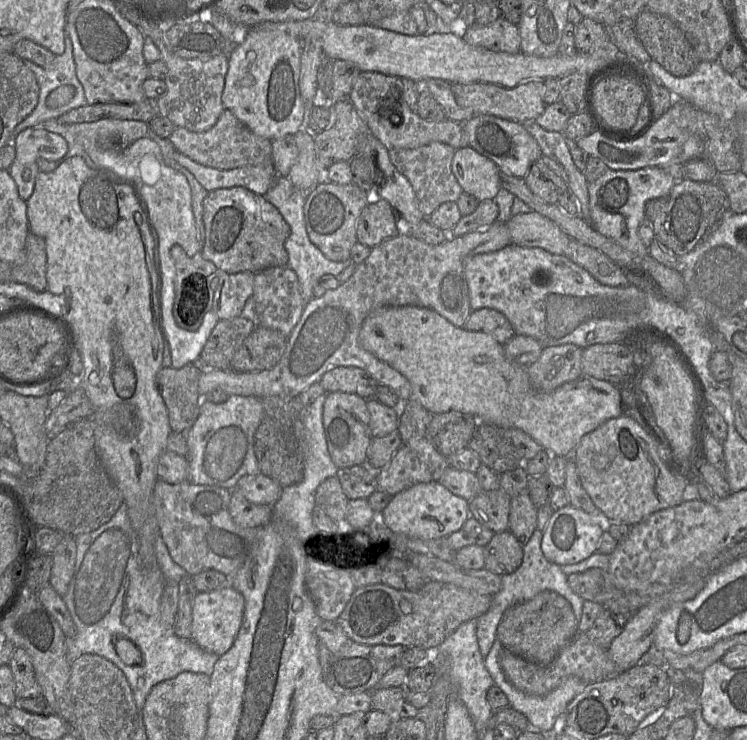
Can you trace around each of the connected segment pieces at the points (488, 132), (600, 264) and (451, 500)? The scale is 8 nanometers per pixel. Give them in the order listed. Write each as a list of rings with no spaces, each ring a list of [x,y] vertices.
[[[478,115],[464,122],[463,129],[468,136],[468,146],[492,160],[501,172],[509,175],[525,178],[532,164],[543,156],[539,144],[522,123],[493,115]]]
[[[570,238],[565,255],[587,270],[599,283],[622,287],[630,285],[626,272],[601,251]]]
[[[439,481],[414,484],[391,497],[378,515],[381,523],[393,533],[420,540],[448,537],[462,528],[470,517],[469,500],[449,491]]]

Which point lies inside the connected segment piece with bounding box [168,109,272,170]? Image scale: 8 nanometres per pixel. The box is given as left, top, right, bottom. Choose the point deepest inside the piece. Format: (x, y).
(229, 144)

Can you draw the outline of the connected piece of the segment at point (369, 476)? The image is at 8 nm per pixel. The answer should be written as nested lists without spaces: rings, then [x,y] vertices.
[[[365,463],[339,469],[337,477],[349,500],[368,499],[377,489],[376,472]]]

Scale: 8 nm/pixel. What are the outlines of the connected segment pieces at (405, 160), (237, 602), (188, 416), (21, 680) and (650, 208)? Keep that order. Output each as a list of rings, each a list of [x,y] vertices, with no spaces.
[[[431,142],[413,149],[392,149],[388,151],[392,164],[411,184],[424,217],[429,217],[442,203],[457,202],[464,192],[451,169],[456,149],[450,145]]]
[[[231,585],[208,591],[197,592],[192,605],[191,641],[200,648],[219,656],[233,645],[243,622],[245,599]]]
[[[187,364],[179,369],[162,367],[157,373],[156,384],[167,407],[169,423],[173,432],[186,434],[199,416],[203,401],[198,387],[201,373],[195,364]]]
[[[15,648],[8,662],[8,666],[13,674],[16,698],[30,699],[42,696],[41,687],[35,678],[32,661],[23,648]]]
[[[682,179],[664,196],[649,200],[645,216],[652,223],[655,240],[668,251],[680,257],[692,251],[713,231],[730,211],[726,192],[713,182]]]

